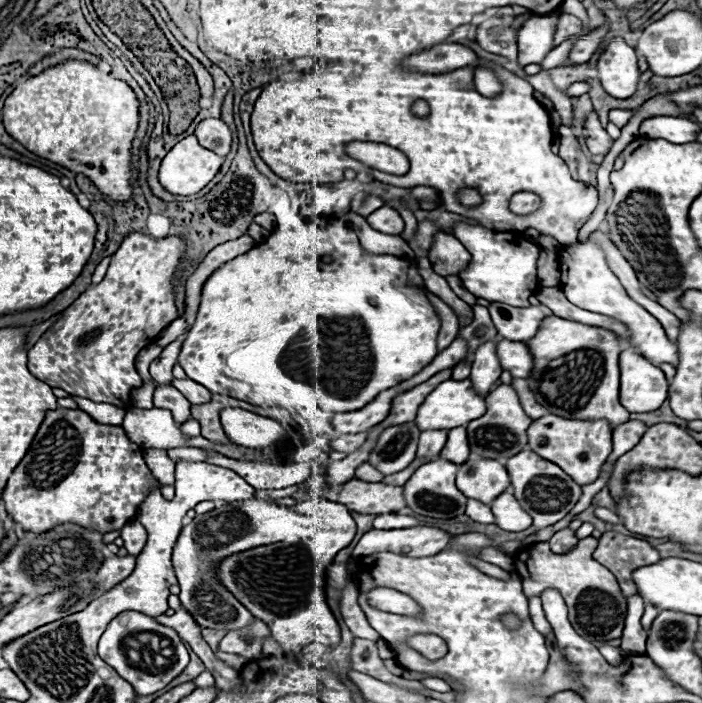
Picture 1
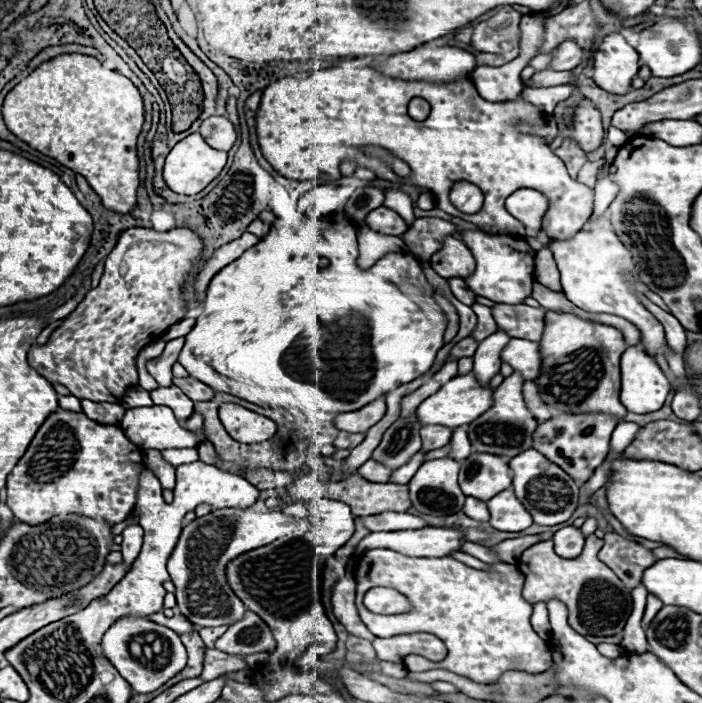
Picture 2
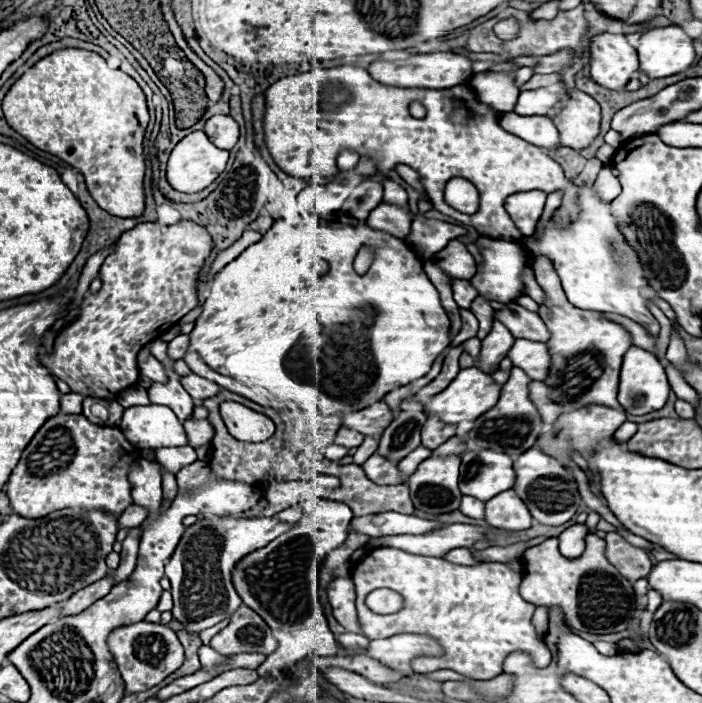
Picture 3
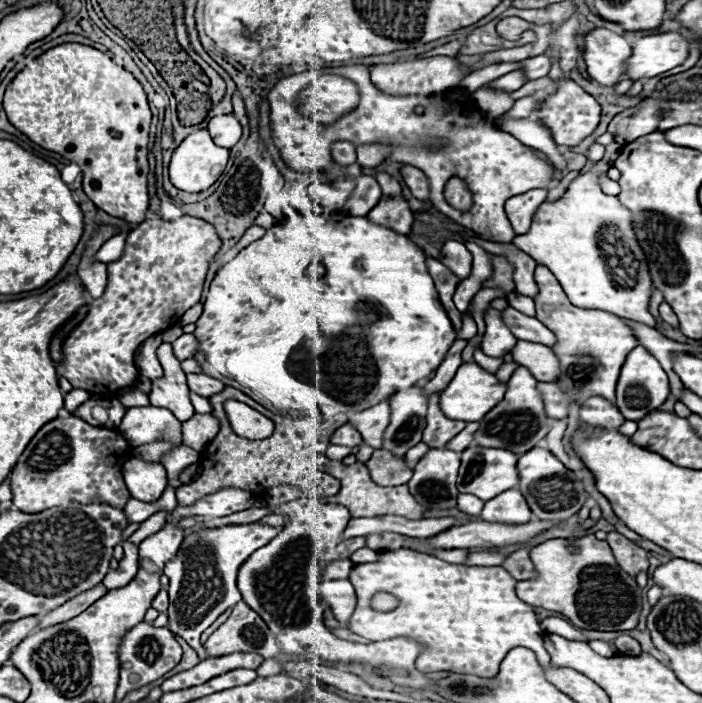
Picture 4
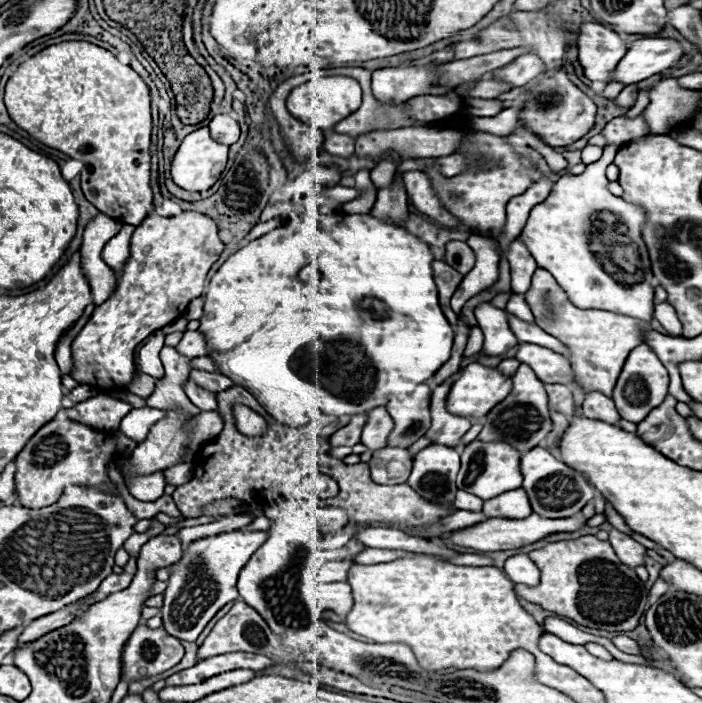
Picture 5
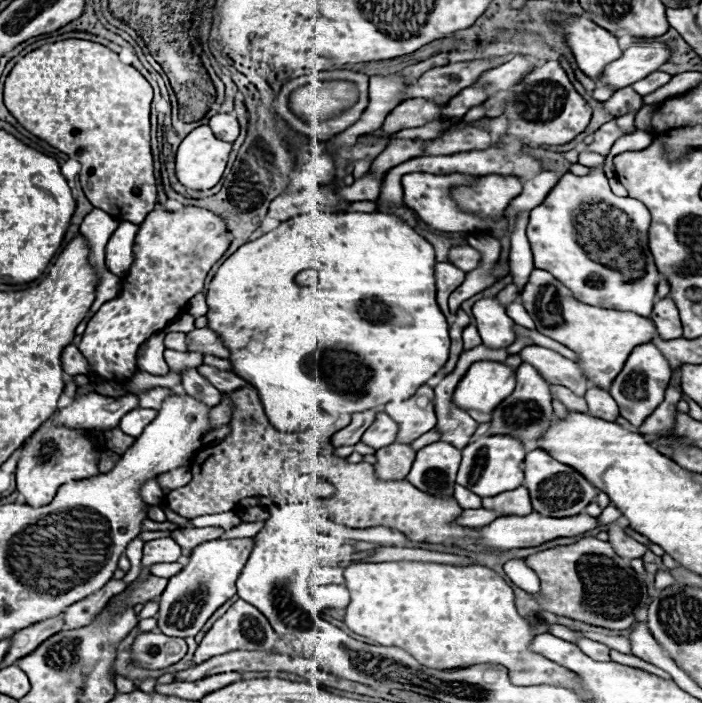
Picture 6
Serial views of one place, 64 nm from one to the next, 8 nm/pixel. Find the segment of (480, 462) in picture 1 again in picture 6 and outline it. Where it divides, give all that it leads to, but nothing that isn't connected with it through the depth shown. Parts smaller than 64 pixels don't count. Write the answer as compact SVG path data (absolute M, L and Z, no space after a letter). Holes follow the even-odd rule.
M482 436L482 438L470 442L462 450L462 464L458 470L456 484L468 488L470 492L478 494L480 498L514 490L514 488L522 486L522 480L524 480L522 466L520 466L524 462L524 456L526 456L526 452L524 452L522 444L510 436Z

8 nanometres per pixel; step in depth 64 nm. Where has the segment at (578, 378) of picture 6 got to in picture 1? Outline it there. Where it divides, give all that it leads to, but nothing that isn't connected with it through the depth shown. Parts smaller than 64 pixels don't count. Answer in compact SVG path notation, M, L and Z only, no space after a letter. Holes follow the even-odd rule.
M500 340L496 344L496 356L502 370L508 370L512 378L528 378L532 372L532 354L524 342Z

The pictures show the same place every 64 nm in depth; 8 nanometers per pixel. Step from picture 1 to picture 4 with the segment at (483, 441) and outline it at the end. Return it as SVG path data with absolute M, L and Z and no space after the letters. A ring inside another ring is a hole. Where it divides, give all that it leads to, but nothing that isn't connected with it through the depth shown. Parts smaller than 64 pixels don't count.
M518 366L508 380L508 388L504 394L504 400L496 404L482 420L480 428L474 432L474 444L476 446L504 446L506 450L512 450L514 454L524 454L530 448L534 448L546 434L548 434L548 418L544 414L542 398L536 390L536 380L534 376Z

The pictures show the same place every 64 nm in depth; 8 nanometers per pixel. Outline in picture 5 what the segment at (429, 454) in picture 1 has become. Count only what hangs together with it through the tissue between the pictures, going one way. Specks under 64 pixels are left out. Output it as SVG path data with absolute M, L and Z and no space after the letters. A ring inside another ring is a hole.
M454 376L432 390L432 402L430 402L432 424L424 436L430 440L430 444L442 444L442 446L454 448L458 444L458 440L462 438L462 434L468 432L472 422L468 418L454 416L446 410L446 394L448 394L452 382L454 382Z

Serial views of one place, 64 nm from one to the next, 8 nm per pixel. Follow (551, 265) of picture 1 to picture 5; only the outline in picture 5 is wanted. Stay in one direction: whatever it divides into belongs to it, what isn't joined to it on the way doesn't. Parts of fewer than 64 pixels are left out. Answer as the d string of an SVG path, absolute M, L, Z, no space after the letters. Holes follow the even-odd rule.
M538 268L532 276L532 288L524 294L532 312L534 312L534 320L540 328L544 328L548 334L556 336L560 342L564 342L564 346L568 346L570 356L568 362L572 366L572 372L576 374L576 382L584 392L602 392L612 396L616 378L620 376L622 364L626 362L630 350L634 350L636 346L642 344L642 330L648 328L648 324L630 318L630 316L622 316L622 314L614 314L608 310L582 310L576 308L566 292L556 284L556 280L552 278L552 274L544 268Z

